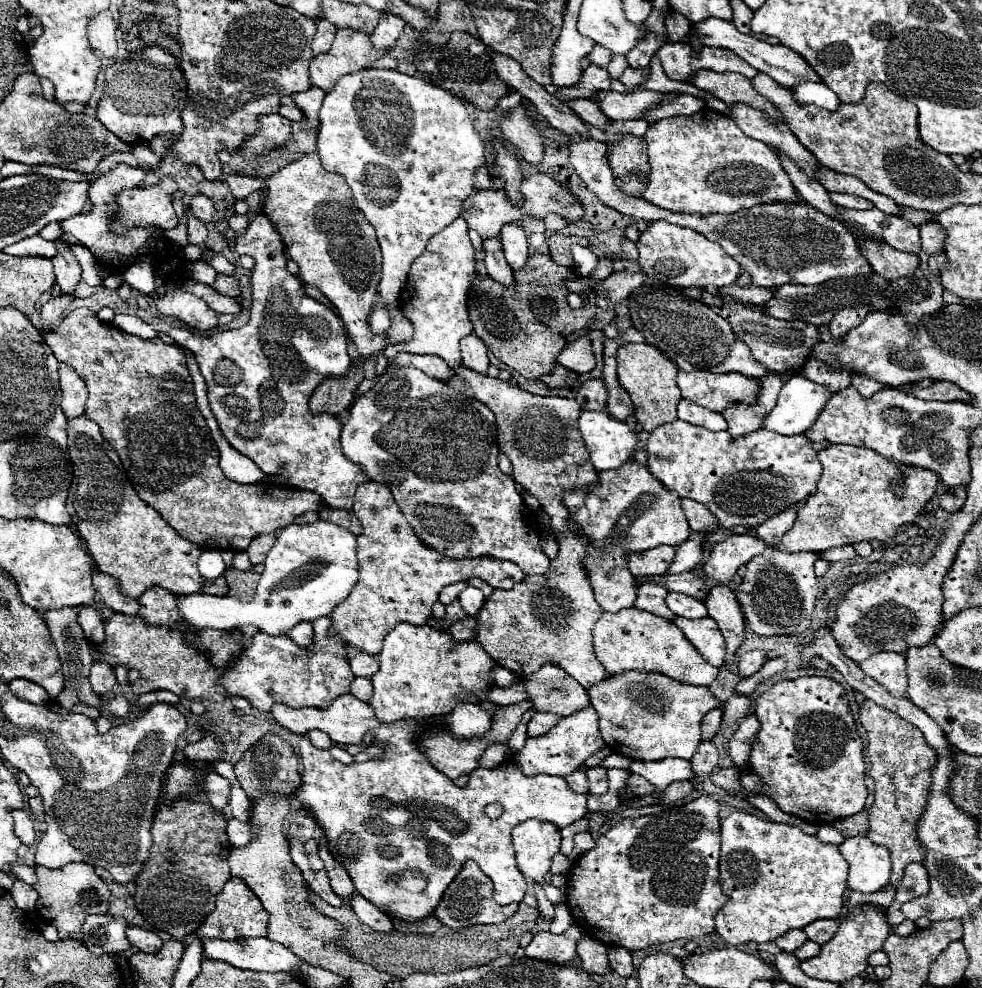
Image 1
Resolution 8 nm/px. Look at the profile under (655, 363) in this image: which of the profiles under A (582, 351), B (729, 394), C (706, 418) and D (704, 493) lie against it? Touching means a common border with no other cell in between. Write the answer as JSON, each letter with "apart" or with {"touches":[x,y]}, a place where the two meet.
{"A":"apart","B":{"touches":[678,385]},"C":{"touches":[676,407]},"D":{"touches":[663,424]}}

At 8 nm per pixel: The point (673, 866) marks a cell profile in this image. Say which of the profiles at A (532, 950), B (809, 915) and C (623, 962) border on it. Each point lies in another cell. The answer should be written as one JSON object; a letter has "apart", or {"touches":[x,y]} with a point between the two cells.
{"A":{"touches":[581,929]},"B":{"touches":[719,881]},"C":{"touches":[621,946]}}

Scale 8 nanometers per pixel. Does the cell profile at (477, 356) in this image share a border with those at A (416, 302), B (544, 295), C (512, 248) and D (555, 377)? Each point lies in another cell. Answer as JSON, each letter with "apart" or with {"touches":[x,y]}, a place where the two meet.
{"A":{"touches":[459,346]},"B":{"touches":[482,340]},"C":"apart","D":"apart"}

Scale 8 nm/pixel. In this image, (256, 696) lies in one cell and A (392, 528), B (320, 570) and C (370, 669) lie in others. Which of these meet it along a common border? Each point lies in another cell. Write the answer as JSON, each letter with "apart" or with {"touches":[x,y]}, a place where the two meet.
{"A":{"touches":[333,634]},"B":{"touches":[271,634]},"C":{"touches":[350,668]}}

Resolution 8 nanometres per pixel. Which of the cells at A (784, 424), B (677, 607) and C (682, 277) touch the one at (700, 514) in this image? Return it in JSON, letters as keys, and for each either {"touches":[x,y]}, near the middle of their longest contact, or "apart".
{"A":"apart","B":"apart","C":"apart"}

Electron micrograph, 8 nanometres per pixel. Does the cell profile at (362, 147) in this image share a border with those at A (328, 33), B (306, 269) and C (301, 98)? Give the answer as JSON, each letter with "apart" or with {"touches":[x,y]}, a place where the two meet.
{"A":"apart","B":{"touches":[374,236]},"C":{"touches":[319,110]}}

